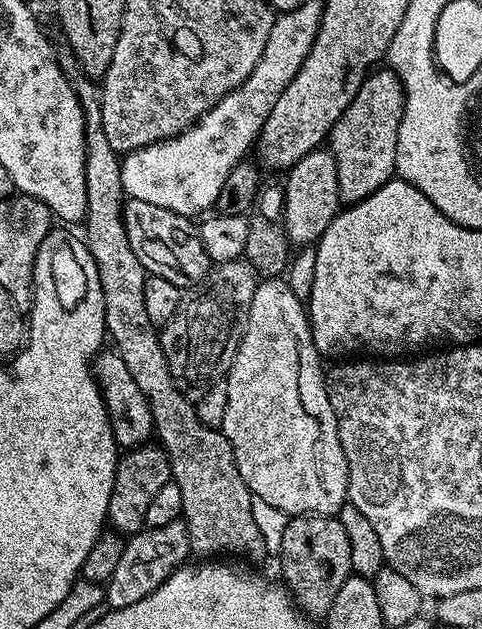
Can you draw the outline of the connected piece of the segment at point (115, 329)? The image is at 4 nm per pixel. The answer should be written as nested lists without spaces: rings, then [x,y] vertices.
[[[78,76],[73,79],[73,84],[82,105],[86,129],[84,241],[96,264],[100,288],[104,292],[109,341],[114,341],[113,349],[124,360],[128,372],[132,372],[132,380],[136,380],[140,392],[144,392],[148,408],[152,408],[154,434],[170,461],[171,479],[176,488],[180,488],[181,521],[186,524],[191,551],[198,556],[247,554],[254,558],[263,553],[263,542],[252,516],[251,492],[248,484],[244,484],[244,476],[240,476],[240,468],[236,468],[232,444],[228,444],[221,429],[200,420],[197,405],[186,399],[187,391],[172,376],[164,356],[162,335],[154,324],[148,301],[148,275],[140,260],[136,260],[132,244],[128,244],[128,234],[122,223],[122,164],[119,151],[114,150],[112,144],[108,144],[108,136],[104,136],[99,83]]]

